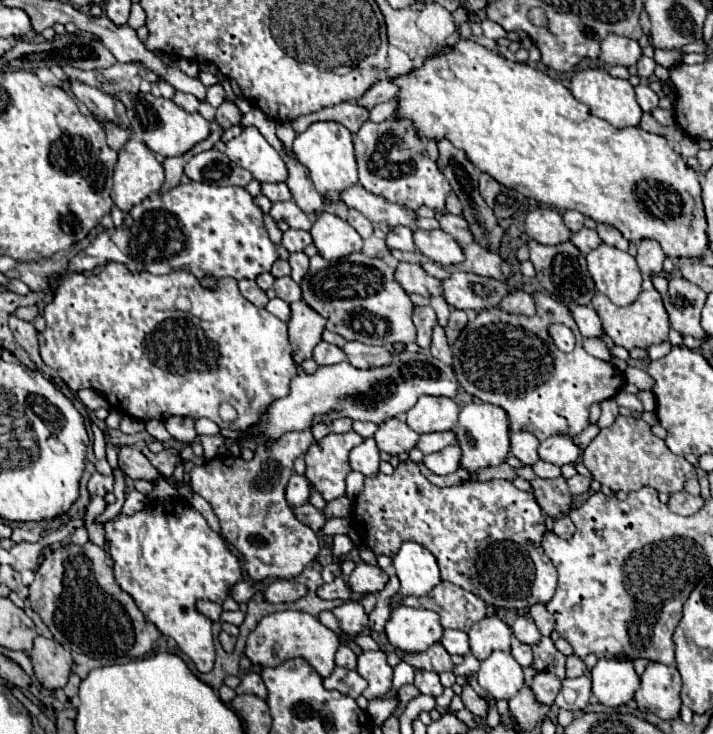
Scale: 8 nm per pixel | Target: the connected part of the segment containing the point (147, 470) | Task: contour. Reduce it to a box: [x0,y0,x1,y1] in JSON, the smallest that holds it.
[118,447,158,479]

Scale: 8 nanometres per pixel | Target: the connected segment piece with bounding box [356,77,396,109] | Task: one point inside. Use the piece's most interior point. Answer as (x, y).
(383, 90)

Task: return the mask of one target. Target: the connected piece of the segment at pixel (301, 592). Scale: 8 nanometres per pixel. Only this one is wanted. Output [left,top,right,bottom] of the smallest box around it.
[262,579,308,603]

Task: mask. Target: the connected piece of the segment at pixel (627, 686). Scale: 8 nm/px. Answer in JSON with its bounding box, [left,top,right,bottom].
[590,659,640,707]

